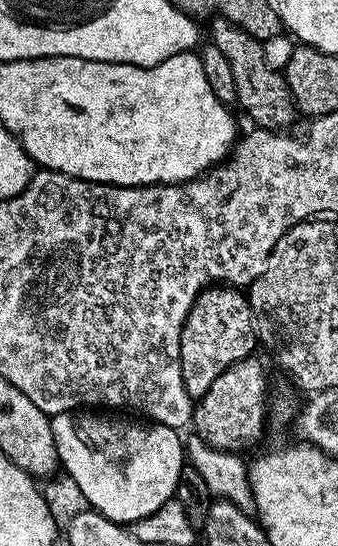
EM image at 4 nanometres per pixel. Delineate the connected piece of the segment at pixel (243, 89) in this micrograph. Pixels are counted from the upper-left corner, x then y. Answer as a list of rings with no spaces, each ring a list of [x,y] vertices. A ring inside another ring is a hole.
[[[217,18],[217,21],[210,26],[209,32],[213,35],[210,36],[211,43],[223,52],[228,65],[231,66],[239,108],[254,120],[252,123],[256,127],[270,130],[288,129],[289,123],[295,118],[298,119],[297,105],[293,103],[293,95],[284,75],[278,69],[267,66],[267,58],[263,58],[262,41],[224,18]]]

